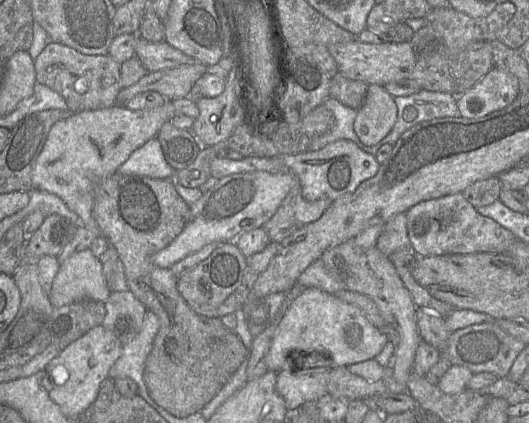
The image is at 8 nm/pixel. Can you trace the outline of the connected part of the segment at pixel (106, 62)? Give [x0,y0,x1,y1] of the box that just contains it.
[34,42,121,113]

